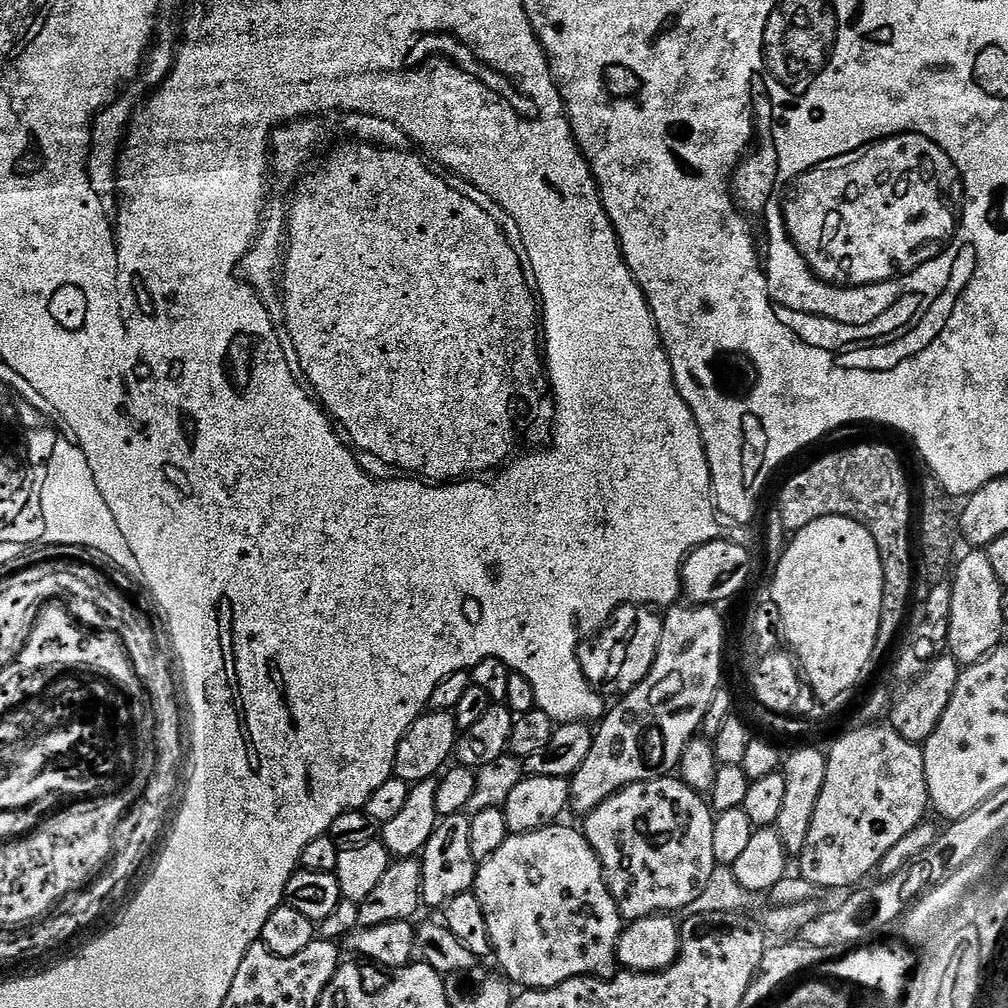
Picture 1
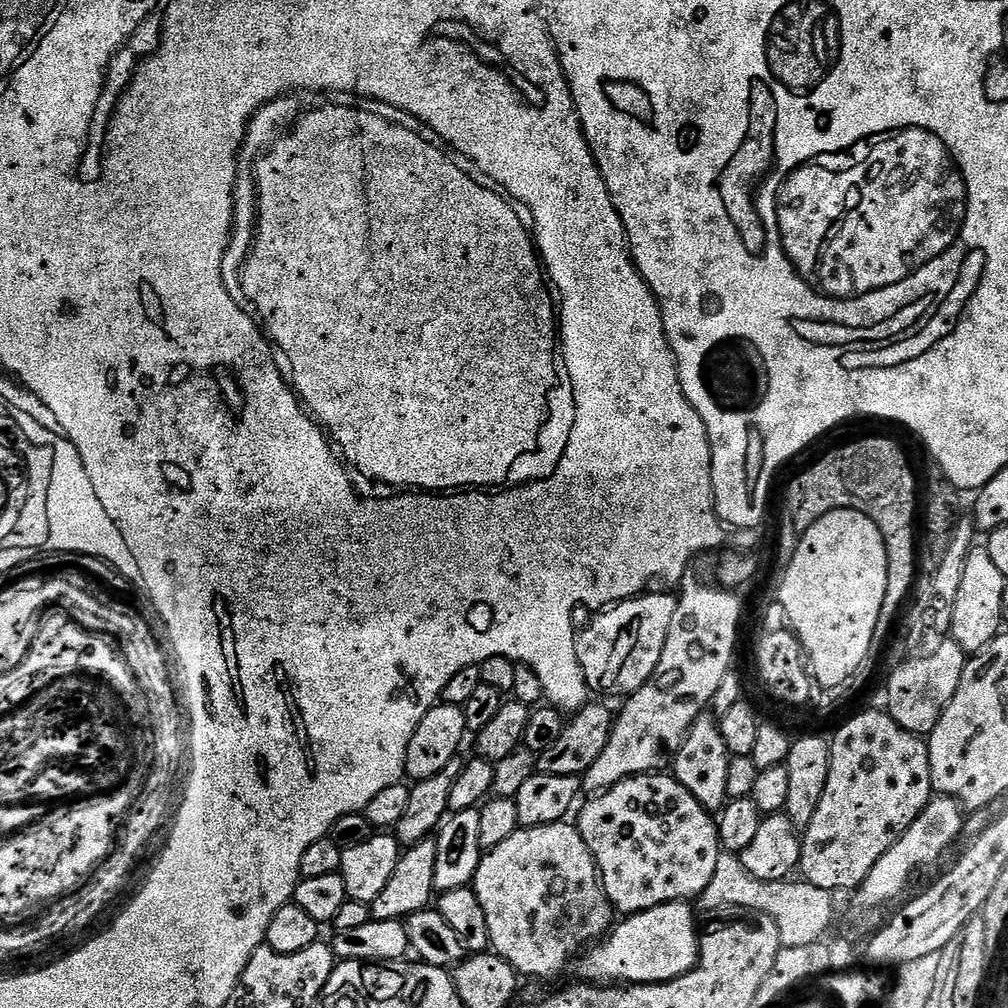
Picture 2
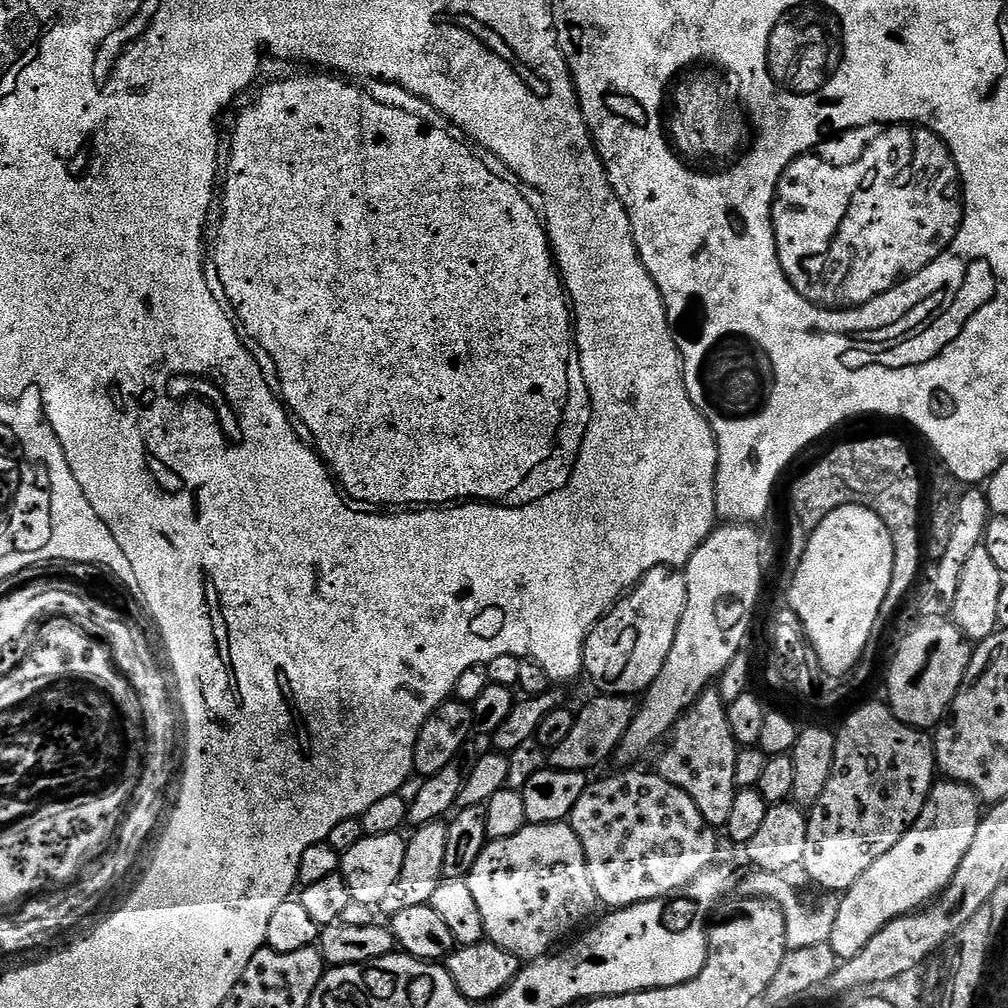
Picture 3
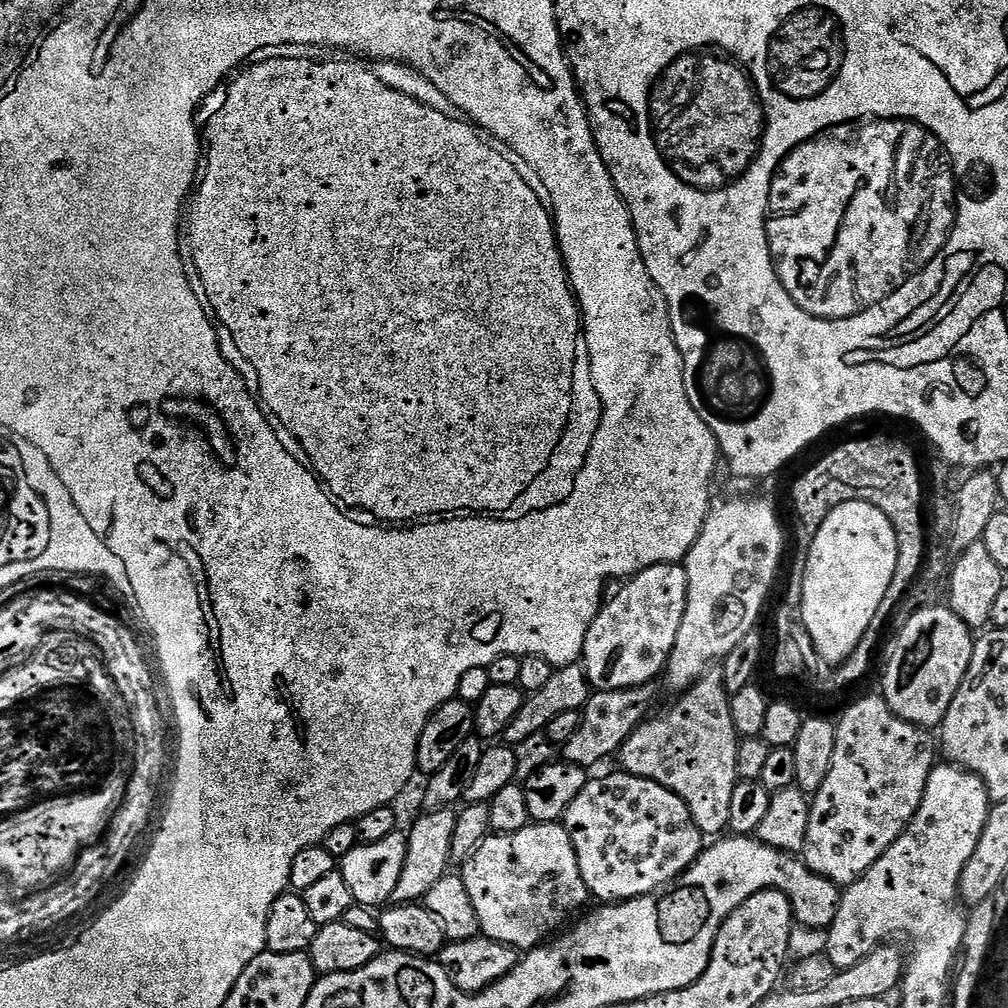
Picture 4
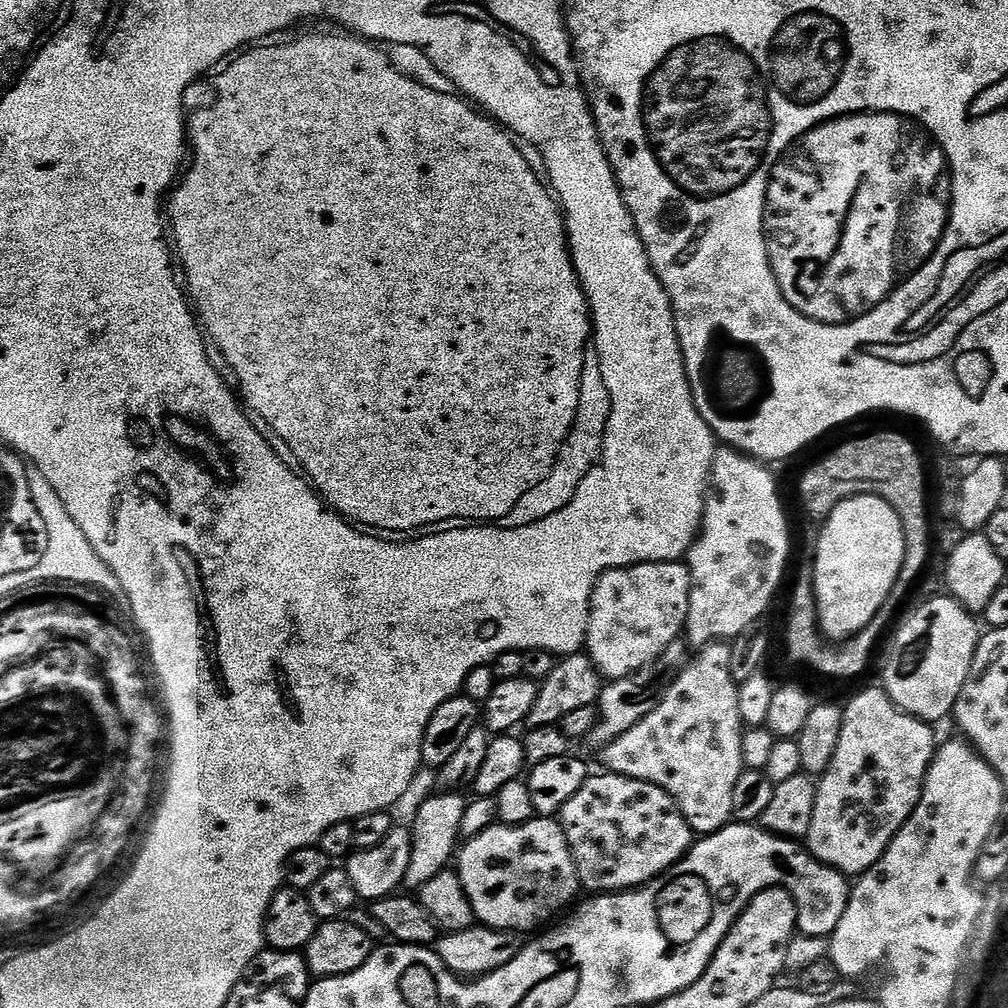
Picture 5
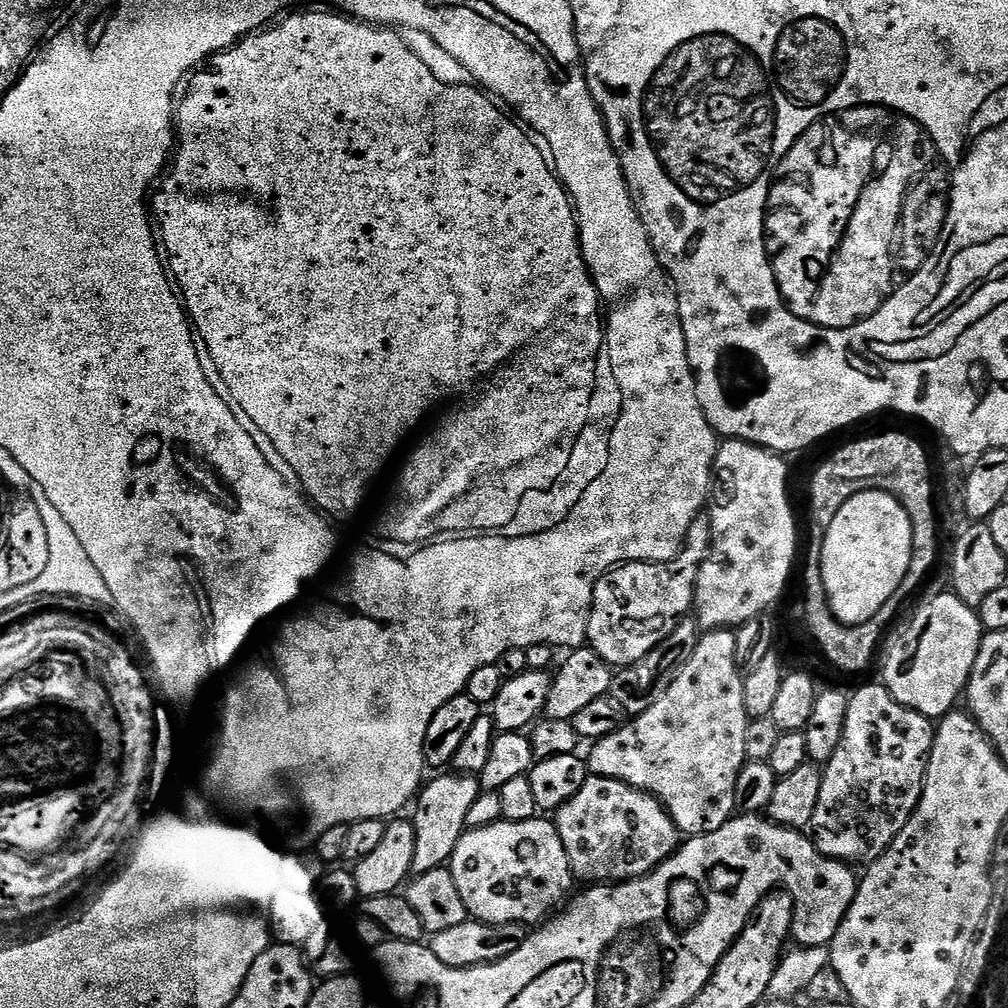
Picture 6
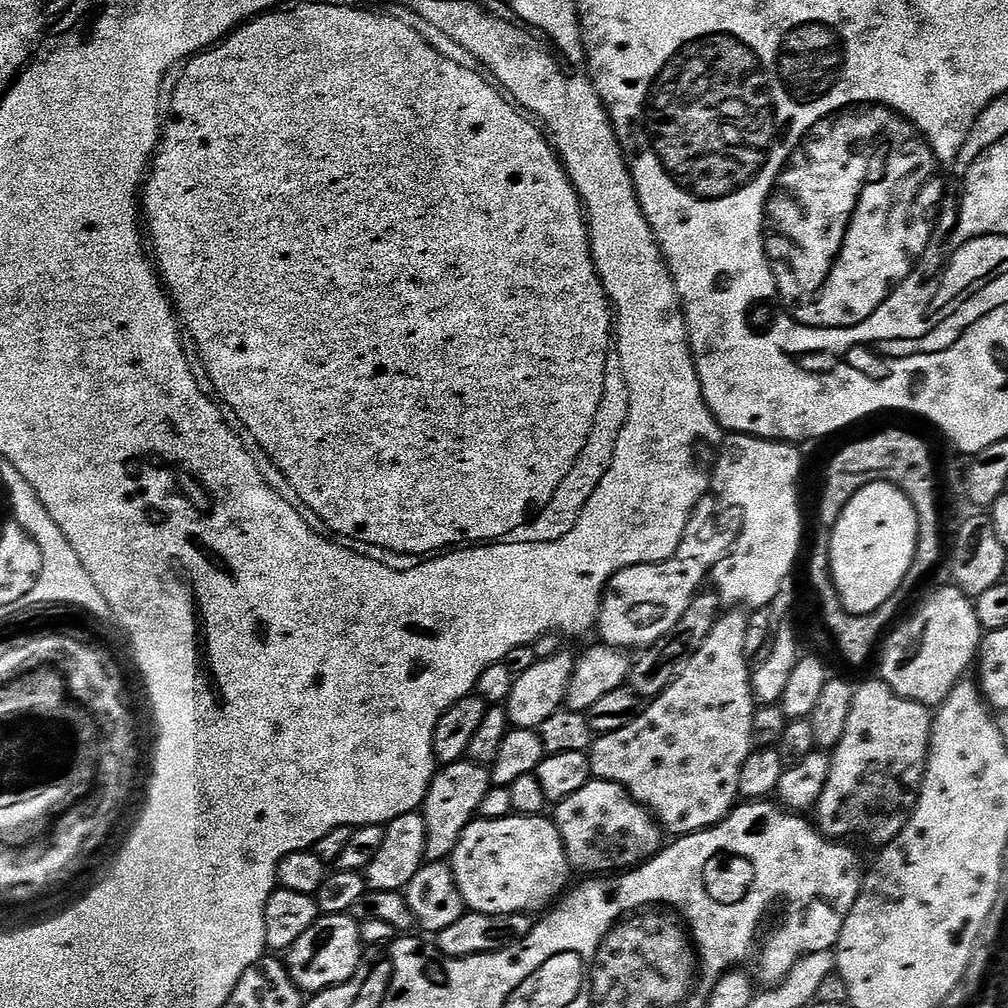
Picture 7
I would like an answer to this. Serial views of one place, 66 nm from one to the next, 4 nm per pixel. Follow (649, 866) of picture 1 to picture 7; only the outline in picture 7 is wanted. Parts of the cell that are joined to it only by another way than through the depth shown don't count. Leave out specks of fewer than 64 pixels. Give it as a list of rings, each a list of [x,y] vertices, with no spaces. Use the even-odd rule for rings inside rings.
[[[589,780],[586,786],[582,786],[582,790],[570,794],[570,798],[555,805],[554,812],[554,823],[568,855],[569,869],[573,873],[588,872],[584,874],[600,878],[605,874],[626,872],[629,868],[636,868],[651,860],[662,847],[662,829],[656,817],[643,808],[621,784],[615,784],[613,780]]]

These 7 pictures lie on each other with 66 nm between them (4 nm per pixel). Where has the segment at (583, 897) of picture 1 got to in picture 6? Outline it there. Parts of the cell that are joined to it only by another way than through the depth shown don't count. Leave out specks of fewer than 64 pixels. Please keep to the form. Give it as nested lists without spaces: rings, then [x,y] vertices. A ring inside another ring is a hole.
[[[548,818],[526,822],[503,819],[490,826],[468,828],[454,850],[450,867],[469,917],[487,924],[539,925],[574,892],[566,846]]]

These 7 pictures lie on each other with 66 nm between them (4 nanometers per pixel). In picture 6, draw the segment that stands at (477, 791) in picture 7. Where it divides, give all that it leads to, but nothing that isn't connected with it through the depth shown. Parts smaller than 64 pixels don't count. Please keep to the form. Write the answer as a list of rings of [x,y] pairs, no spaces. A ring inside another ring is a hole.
[[[436,774],[421,787],[415,801],[416,816],[411,817],[412,825],[416,831],[414,862],[412,863],[412,876],[430,874],[430,870],[445,867],[451,861],[458,842],[463,838],[468,823],[466,814],[470,814],[470,806],[481,794],[480,781],[476,776],[463,774]]]

